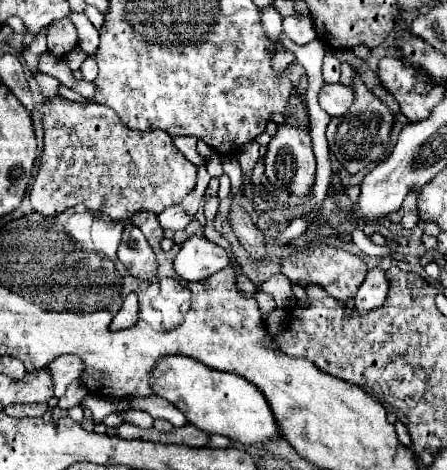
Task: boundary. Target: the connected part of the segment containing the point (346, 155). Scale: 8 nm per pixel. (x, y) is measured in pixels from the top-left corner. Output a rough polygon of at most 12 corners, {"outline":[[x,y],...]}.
{"outline":[[357,69],[355,101],[327,125],[329,149],[349,175],[381,161],[391,111]]}

